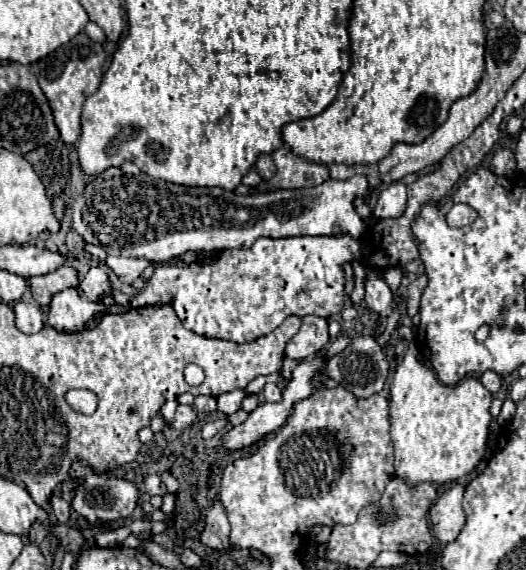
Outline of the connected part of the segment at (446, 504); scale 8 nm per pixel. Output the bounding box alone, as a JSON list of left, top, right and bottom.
[429,485,465,545]

